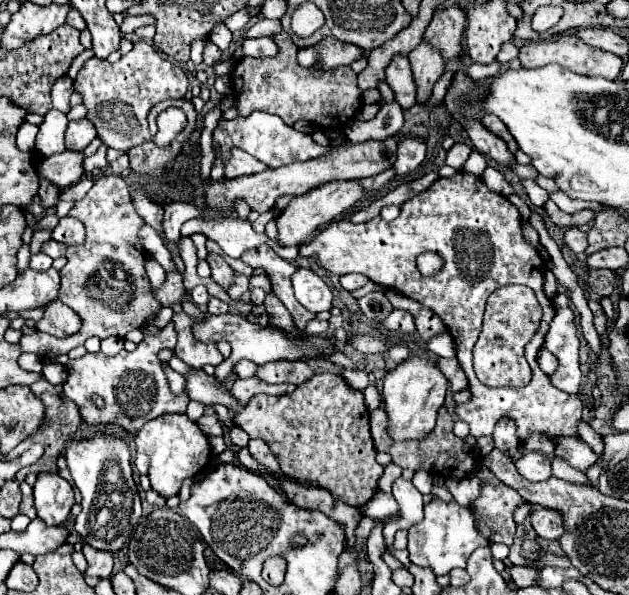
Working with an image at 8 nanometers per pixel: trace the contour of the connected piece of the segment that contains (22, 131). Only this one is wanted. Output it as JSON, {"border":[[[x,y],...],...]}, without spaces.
{"border":[[[24,121],[18,129],[18,135],[16,135],[16,145],[20,151],[32,151],[34,149],[34,139],[38,135],[38,125],[32,125],[28,121]]]}

